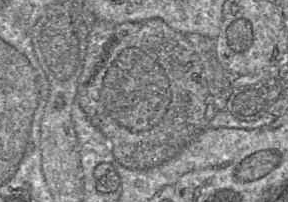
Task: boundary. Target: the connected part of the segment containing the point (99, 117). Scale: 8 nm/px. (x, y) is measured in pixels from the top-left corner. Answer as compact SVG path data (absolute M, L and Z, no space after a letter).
M159 18L117 24L111 44L104 65L89 83L80 85L78 101L91 123L107 138L115 160L136 170L158 166L177 156L210 125L206 118L209 90L202 62L186 36Z

